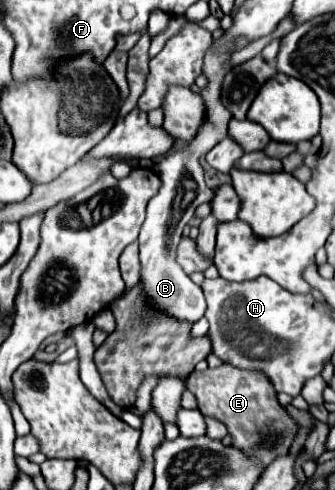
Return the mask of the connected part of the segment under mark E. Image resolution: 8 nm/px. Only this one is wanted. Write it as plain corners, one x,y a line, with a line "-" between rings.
223,364
219,368
207,368
205,372
191,372
187,376
187,388
197,396
201,414
225,422
229,434
233,436
233,446
245,454
255,456
269,466
277,456
289,452
297,426
279,406
277,394
265,374

